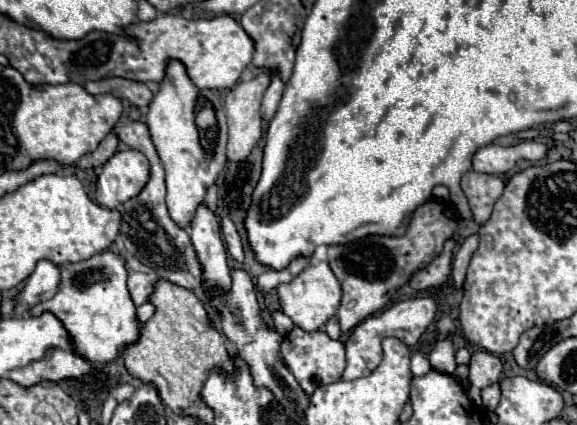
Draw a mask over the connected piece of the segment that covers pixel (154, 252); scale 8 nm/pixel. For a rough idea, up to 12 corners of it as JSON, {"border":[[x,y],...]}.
{"border":[[122,115],[118,141],[144,153],[150,181],[120,207],[126,251],[160,277],[202,285],[190,237],[168,215],[148,127]]}

